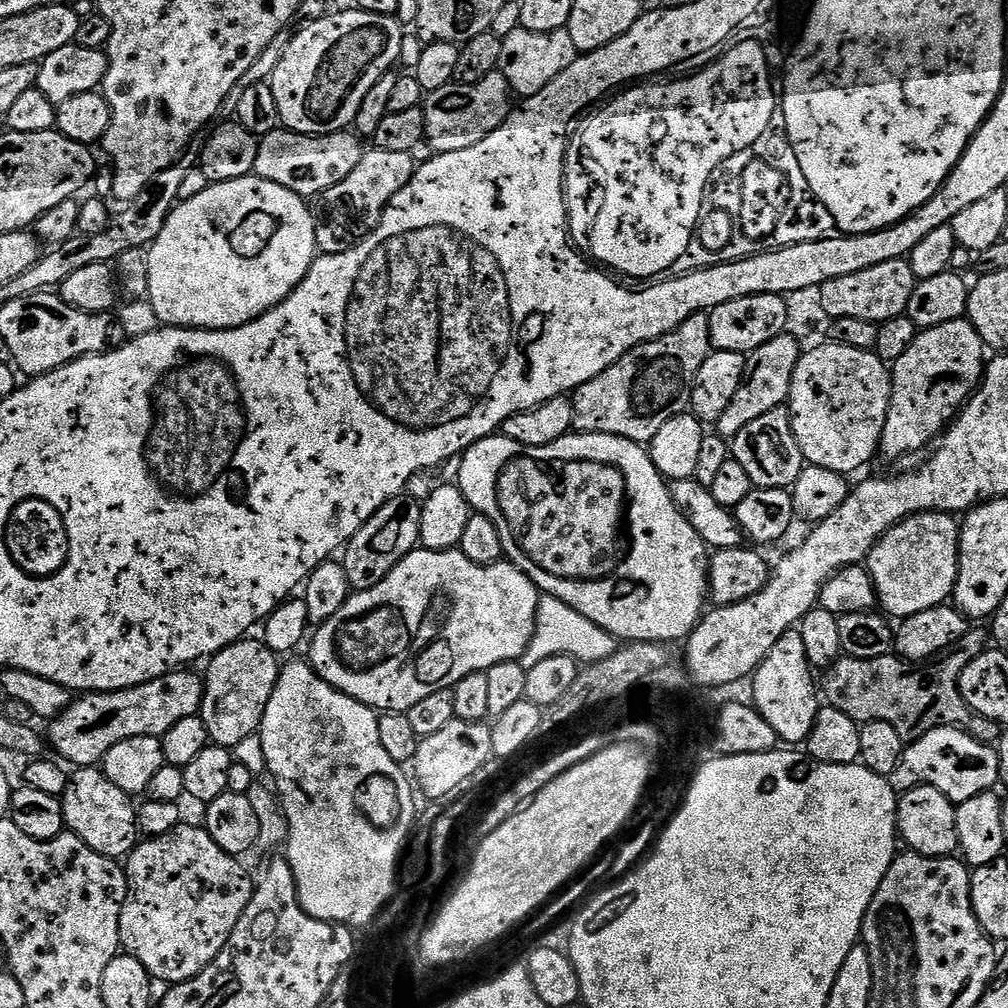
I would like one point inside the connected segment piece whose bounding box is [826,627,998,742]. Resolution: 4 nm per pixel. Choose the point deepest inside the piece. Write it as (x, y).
(915, 697)

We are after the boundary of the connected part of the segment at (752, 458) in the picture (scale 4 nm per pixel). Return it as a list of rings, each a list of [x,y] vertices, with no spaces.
[[[781,406],[770,410],[770,414],[762,414],[758,422],[750,422],[750,426],[734,438],[734,458],[750,474],[756,488],[791,489],[806,467],[804,449],[792,429],[791,411]]]

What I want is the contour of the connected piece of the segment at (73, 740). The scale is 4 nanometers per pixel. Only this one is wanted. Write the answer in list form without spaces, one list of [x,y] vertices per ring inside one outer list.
[[[177,670],[174,672],[167,672],[164,676],[159,676],[154,678],[150,682],[146,682],[142,686],[137,688],[127,688],[126,690],[118,690],[117,692],[90,692],[84,695],[81,695],[79,698],[73,699],[72,703],[60,716],[57,716],[51,721],[47,726],[48,732],[46,731],[46,740],[50,745],[50,748],[53,748],[57,752],[59,759],[61,761],[69,760],[72,763],[72,766],[96,766],[103,761],[104,755],[109,752],[114,746],[118,746],[118,742],[126,742],[126,738],[142,738],[143,736],[158,736],[163,738],[168,731],[174,726],[178,726],[178,722],[182,722],[182,718],[190,718],[191,716],[199,716],[200,707],[204,705],[204,677],[203,675],[197,674],[195,676],[192,673],[192,670]]]

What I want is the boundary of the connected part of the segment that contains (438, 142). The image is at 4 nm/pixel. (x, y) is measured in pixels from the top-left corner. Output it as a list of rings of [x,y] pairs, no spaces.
[[[499,71],[492,72],[477,84],[447,84],[442,90],[427,93],[423,101],[424,139],[438,154],[466,150],[504,125],[514,111],[512,100],[513,90]]]

